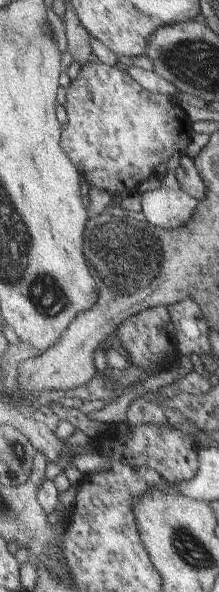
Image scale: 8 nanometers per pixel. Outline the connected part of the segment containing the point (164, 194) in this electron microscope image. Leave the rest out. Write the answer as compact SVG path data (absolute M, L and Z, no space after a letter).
M163 184L159 188L148 190L148 192L141 194L140 197L142 214L146 221L150 225L156 226L156 228L180 228L180 226L184 226L190 220L192 212L196 210L198 202L182 192L181 189L173 190Z

